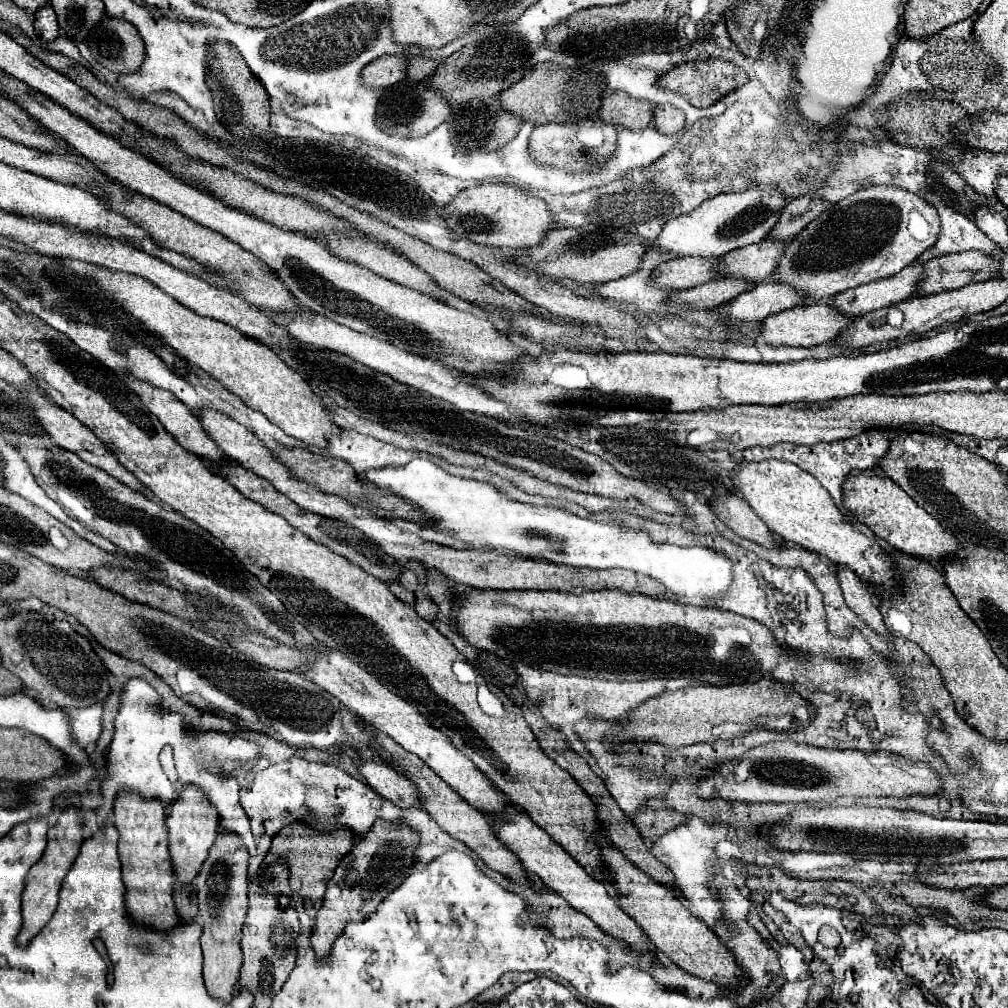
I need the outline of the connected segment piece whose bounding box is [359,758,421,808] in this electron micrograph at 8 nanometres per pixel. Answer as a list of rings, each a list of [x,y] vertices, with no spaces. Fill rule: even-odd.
[[[361,760],[359,766],[359,776],[385,800],[391,800],[399,808],[419,808],[421,806],[421,796],[415,784],[401,776],[399,772],[391,770],[385,764],[377,764],[375,760]]]

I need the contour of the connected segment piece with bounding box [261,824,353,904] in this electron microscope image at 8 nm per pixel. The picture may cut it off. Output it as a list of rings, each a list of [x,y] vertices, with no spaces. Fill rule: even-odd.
[[[291,824],[291,826],[285,826],[273,838],[269,854],[261,866],[265,870],[265,868],[269,868],[269,864],[277,862],[277,858],[279,858],[289,868],[291,894],[315,904],[315,902],[323,900],[329,878],[333,876],[341,858],[345,858],[345,854],[349,854],[351,848],[353,848],[353,836],[349,832],[343,832],[343,830],[337,830],[337,834],[319,832],[319,830],[311,830],[309,826],[303,826],[303,824]]]

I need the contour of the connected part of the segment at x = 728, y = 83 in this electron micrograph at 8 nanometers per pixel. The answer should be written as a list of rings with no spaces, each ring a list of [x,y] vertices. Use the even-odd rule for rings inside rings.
[[[695,60],[695,62],[687,62],[687,64],[681,64],[681,66],[675,66],[671,68],[669,72],[665,72],[657,84],[661,88],[667,88],[667,90],[673,90],[673,92],[679,92],[683,94],[687,100],[707,100],[707,104],[711,106],[713,102],[721,100],[727,92],[735,90],[737,86],[745,84],[747,82],[747,74],[731,64],[731,62],[725,62],[725,60]]]

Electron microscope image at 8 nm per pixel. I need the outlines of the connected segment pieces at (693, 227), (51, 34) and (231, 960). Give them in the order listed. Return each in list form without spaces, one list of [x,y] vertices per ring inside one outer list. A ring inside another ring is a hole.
[[[751,186],[745,192],[719,194],[715,198],[705,200],[693,212],[671,218],[663,226],[657,240],[649,244],[649,248],[667,252],[671,258],[679,258],[679,256],[719,258],[735,248],[765,240],[767,232],[775,226],[783,206],[785,206],[785,198],[775,186]]]
[[[49,4],[43,6],[41,10],[37,10],[33,24],[35,24],[37,36],[39,36],[43,42],[53,42],[53,40],[59,36],[59,24],[57,24],[55,12],[53,12],[53,8],[51,8]]]
[[[219,832],[217,840],[195,878],[195,892],[199,898],[199,916],[203,920],[203,980],[213,998],[227,1002],[239,982],[241,968],[241,928],[247,914],[247,862],[249,854],[237,834]]]

